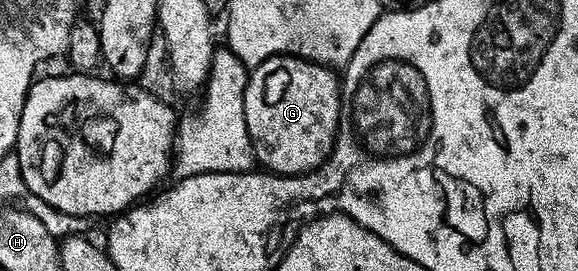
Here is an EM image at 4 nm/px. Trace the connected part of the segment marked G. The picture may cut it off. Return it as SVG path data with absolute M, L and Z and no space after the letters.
M275 55L252 67L244 88L244 122L254 159L266 171L280 176L315 171L335 149L340 99L340 77L326 64L299 56Z

